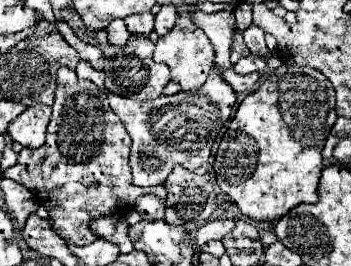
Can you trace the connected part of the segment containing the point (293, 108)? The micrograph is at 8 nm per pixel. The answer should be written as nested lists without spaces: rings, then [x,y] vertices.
[[[283,62],[277,68],[277,74],[271,74],[255,92],[243,98],[227,132],[223,134],[213,164],[219,188],[239,206],[245,216],[257,222],[275,222],[301,202],[317,202],[317,186],[323,170],[321,150],[335,120],[335,90],[329,80],[315,68]]]

